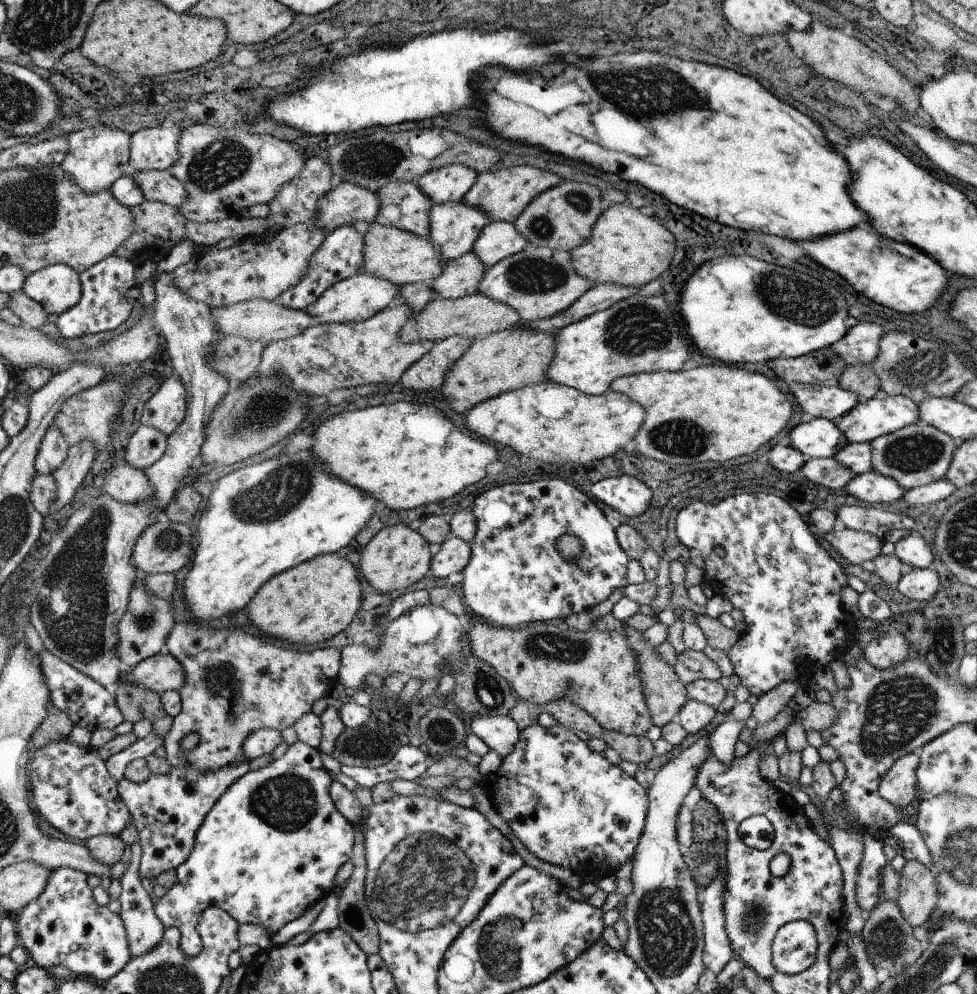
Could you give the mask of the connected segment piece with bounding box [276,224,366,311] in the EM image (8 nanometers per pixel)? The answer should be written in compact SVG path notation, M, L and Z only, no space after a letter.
M346 224L345 227L330 230L325 235L325 240L318 248L318 252L314 254L314 258L310 258L310 270L306 272L306 276L302 276L302 280L298 284L290 286L276 300L286 308L304 311L331 286L357 275L358 270L364 264L365 250L365 235L358 232L354 228L354 224L350 224L350 226Z

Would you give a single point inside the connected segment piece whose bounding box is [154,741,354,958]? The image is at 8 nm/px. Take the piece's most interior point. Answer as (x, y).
(269, 849)

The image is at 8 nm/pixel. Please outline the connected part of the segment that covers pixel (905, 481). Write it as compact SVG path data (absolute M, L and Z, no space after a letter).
M921 420L914 426L901 428L896 432L872 440L870 446L872 446L872 468L874 468L872 471L878 472L886 478L894 479L900 487L909 491L914 487L921 487L944 479L952 464L958 442L952 440L938 428Z

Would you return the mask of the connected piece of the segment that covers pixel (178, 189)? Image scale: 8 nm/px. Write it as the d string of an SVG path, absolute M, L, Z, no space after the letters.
M170 170L130 171L146 201L160 201L177 207L187 197L184 185Z

